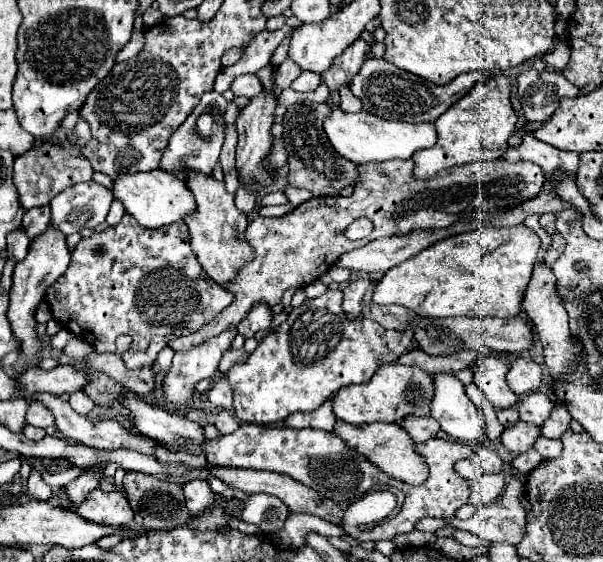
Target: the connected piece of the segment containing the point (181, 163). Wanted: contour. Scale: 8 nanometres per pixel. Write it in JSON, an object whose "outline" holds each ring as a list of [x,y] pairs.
{"outline":[[[199,103],[195,109],[193,109],[193,113],[185,119],[185,123],[173,133],[173,137],[171,137],[171,141],[169,141],[169,145],[167,145],[167,151],[163,153],[163,159],[161,159],[161,169],[165,169],[165,171],[169,171],[169,173],[175,173],[177,177],[181,177],[183,179],[183,169],[185,169],[185,165],[187,167],[195,167],[195,169],[199,169],[199,171],[203,171],[205,175],[211,175],[211,171],[213,171],[213,167],[215,167],[215,163],[219,161],[219,151],[221,151],[221,145],[223,145],[223,123],[219,121],[219,117],[213,117],[213,127],[211,127],[211,135],[209,137],[205,137],[205,135],[201,135],[199,131],[197,131],[197,119],[199,119],[199,115],[203,115],[203,113],[209,113],[209,115],[213,115],[211,111],[211,107],[215,107],[213,103]]]}

